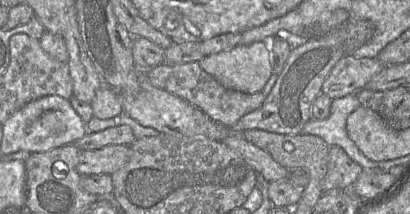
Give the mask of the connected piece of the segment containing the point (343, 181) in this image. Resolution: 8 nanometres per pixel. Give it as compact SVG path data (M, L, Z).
M339 146L329 147L327 172L322 180L322 191L350 190L363 168Z

